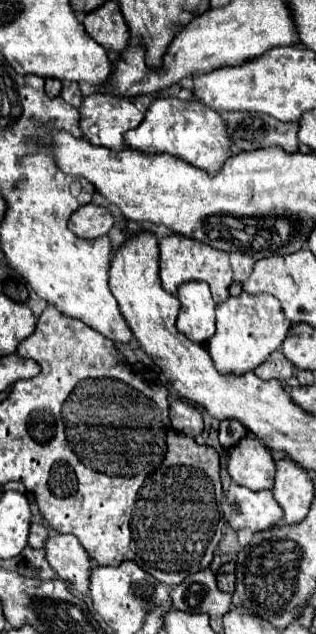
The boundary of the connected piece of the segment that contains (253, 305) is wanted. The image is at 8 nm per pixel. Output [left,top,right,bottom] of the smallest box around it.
[207,294,291,374]

